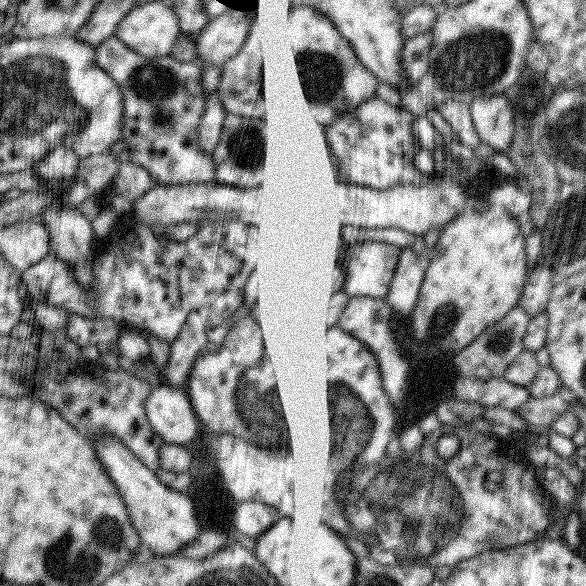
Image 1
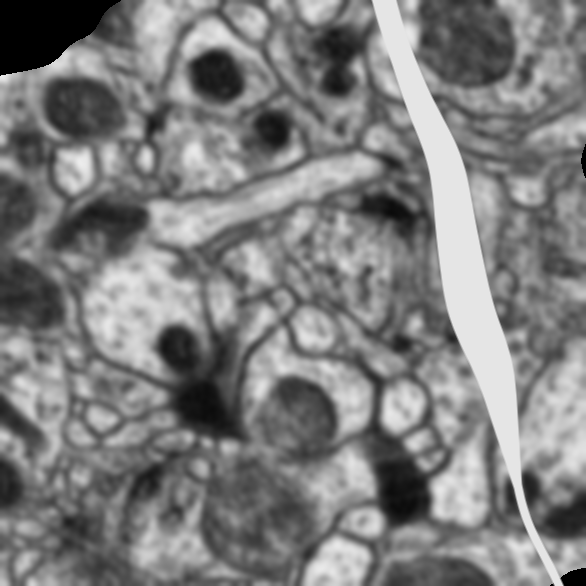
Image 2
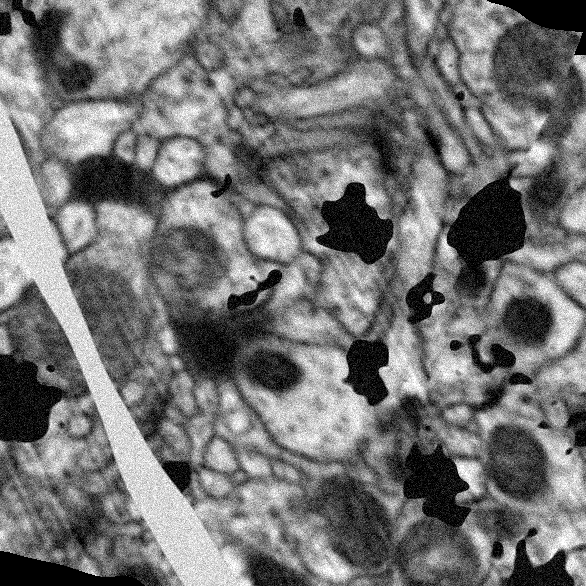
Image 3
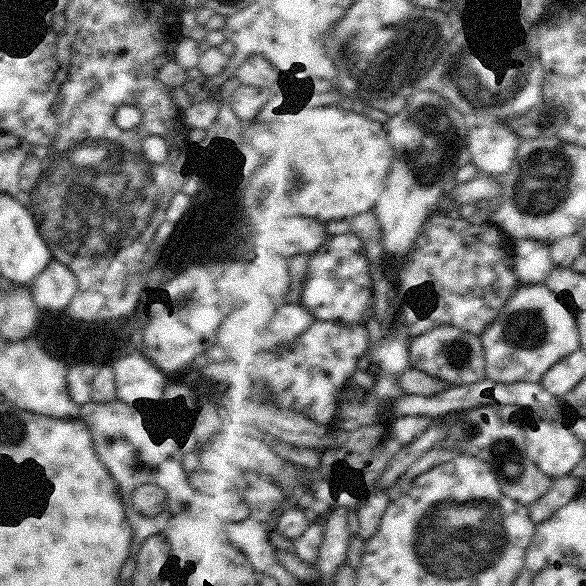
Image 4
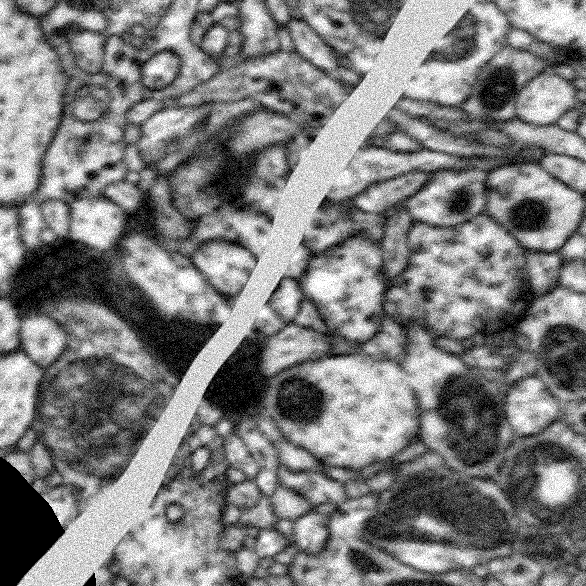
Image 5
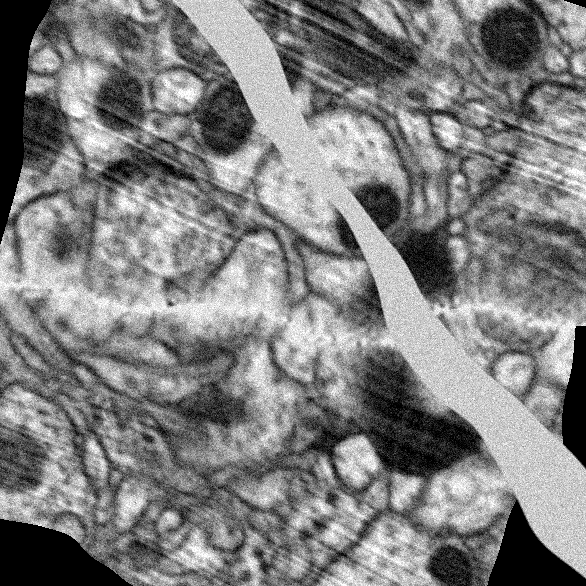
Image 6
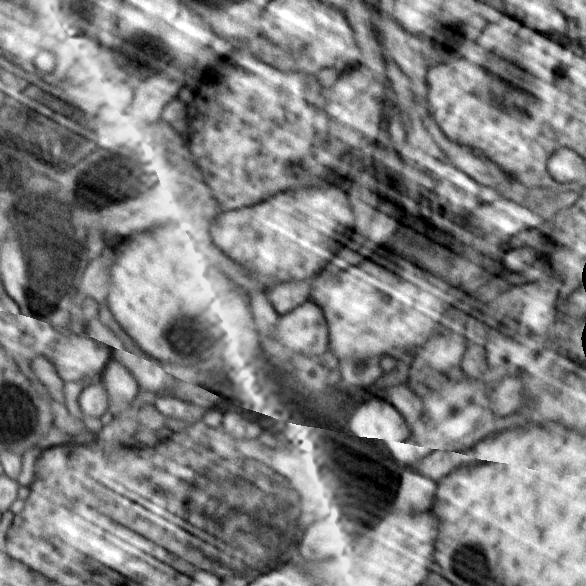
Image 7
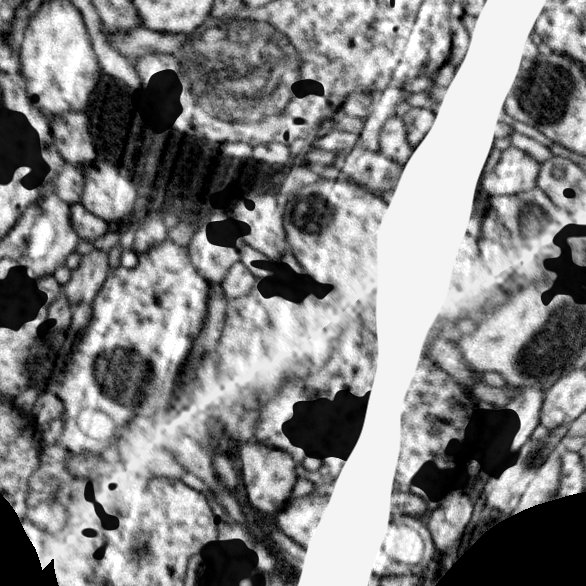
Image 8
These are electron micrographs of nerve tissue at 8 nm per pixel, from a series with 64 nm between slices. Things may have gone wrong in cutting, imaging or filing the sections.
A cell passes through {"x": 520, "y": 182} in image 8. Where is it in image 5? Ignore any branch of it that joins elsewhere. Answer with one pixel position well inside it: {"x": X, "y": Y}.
{"x": 310, "y": 531}

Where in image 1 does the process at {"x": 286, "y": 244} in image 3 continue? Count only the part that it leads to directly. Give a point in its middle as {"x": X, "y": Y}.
{"x": 244, "y": 344}

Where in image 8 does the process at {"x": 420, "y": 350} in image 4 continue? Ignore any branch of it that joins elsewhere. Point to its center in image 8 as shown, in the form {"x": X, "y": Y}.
{"x": 268, "y": 473}

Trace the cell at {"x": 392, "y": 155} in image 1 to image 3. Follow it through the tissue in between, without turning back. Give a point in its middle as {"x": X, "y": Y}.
{"x": 457, "y": 358}

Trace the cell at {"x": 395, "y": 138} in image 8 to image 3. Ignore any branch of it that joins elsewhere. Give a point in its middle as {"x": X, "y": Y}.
{"x": 220, "y": 455}

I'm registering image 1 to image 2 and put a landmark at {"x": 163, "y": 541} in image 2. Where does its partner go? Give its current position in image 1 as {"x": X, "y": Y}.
{"x": 512, "y": 506}

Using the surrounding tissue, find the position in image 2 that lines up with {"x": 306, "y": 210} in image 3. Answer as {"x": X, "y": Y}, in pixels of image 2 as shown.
{"x": 335, "y": 292}

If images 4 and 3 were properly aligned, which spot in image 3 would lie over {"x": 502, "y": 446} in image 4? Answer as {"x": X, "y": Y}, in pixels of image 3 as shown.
{"x": 542, "y": 194}

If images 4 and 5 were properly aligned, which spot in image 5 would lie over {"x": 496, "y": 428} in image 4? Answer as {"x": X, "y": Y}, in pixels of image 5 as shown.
{"x": 487, "y": 131}

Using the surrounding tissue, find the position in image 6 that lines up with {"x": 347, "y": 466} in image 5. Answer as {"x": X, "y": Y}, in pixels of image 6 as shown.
{"x": 379, "y": 124}

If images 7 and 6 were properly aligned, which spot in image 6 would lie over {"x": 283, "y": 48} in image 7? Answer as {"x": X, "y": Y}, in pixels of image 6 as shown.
{"x": 74, "y": 229}

